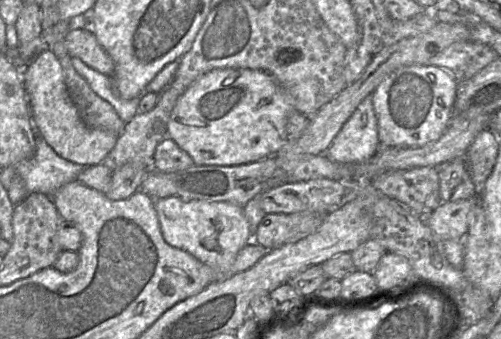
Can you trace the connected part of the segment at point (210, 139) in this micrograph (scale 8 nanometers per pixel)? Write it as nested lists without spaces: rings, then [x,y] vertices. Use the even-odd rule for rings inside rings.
[[[248,68],[214,69],[198,78],[178,99],[167,136],[190,155],[196,166],[250,164],[286,146],[286,124],[292,111],[290,96],[269,73]]]

